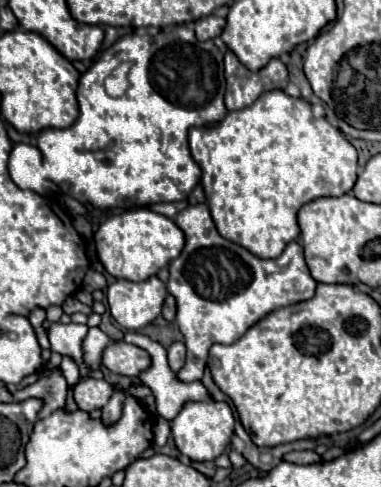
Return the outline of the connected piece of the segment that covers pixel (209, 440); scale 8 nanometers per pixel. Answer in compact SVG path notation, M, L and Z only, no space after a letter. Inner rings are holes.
M206 398L202 402L186 402L178 416L172 420L172 438L176 448L194 462L206 462L220 456L234 434L234 414L226 402Z

